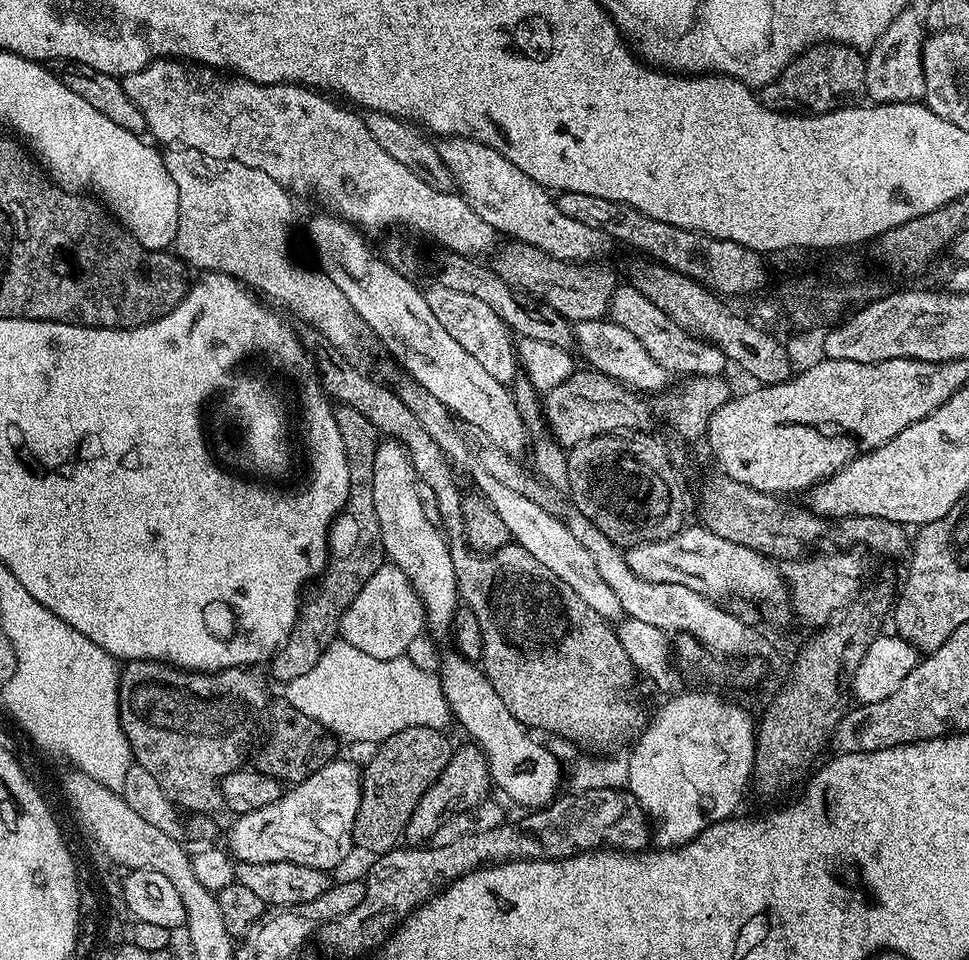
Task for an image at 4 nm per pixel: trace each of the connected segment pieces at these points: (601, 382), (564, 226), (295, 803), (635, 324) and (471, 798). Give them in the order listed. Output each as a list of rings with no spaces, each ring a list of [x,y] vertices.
[[[577,370],[562,382],[562,386],[546,393],[542,400],[542,415],[556,443],[571,446],[595,436],[647,429],[652,412],[644,400],[647,399],[641,398],[633,389],[625,388],[598,371]]]
[[[449,136],[439,141],[438,149],[464,201],[472,207],[474,214],[478,214],[478,218],[482,218],[482,222],[490,222],[497,233],[504,235],[505,232],[512,240],[538,246],[538,250],[546,250],[546,254],[554,258],[575,264],[600,262],[605,259],[603,256],[611,254],[614,241],[609,232],[586,226],[562,214],[553,193],[518,170],[518,166],[514,166],[514,162],[510,162],[510,158],[503,156],[497,148],[470,140],[467,136]]]
[[[337,758],[331,760],[326,766],[322,766],[322,770],[318,770],[314,774],[310,774],[302,782],[291,785],[287,790],[281,791],[278,802],[270,802],[270,806],[262,806],[262,810],[250,810],[249,812],[241,812],[235,817],[236,820],[232,824],[232,829],[228,832],[228,844],[231,855],[235,857],[237,861],[249,864],[250,862],[298,862],[298,866],[310,866],[311,868],[317,868],[323,872],[331,873],[332,868],[336,868],[344,859],[348,856],[348,851],[353,851],[354,841],[352,835],[354,834],[354,822],[358,818],[358,806],[360,805],[360,781],[362,779],[362,768],[358,763],[351,764],[348,760],[343,758]]]
[[[631,282],[621,283],[616,288],[612,295],[610,318],[618,326],[626,326],[626,330],[630,330],[630,334],[634,334],[634,338],[646,346],[654,362],[658,362],[670,374],[681,372],[688,377],[717,376],[725,371],[724,366],[727,367],[728,361],[720,350],[703,344],[682,330],[682,326],[670,322],[670,318],[666,318],[666,314],[662,314],[662,310],[658,310],[658,306],[654,306],[654,302],[650,302],[650,298],[646,298],[646,294],[642,294]]]
[[[467,742],[457,747],[446,762],[446,770],[430,786],[414,808],[410,822],[406,826],[403,839],[412,846],[424,846],[444,822],[457,813],[467,813],[483,800],[489,799],[488,788],[493,787],[492,775],[488,773],[488,757],[483,748],[475,742]]]

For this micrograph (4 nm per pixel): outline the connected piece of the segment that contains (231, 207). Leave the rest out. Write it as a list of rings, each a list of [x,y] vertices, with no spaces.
[[[173,147],[163,153],[166,170],[178,186],[178,230],[176,231],[175,255],[184,261],[189,269],[200,268],[201,273],[221,272],[235,276],[254,290],[278,300],[289,308],[305,325],[314,327],[347,360],[359,361],[360,347],[364,344],[366,332],[360,321],[360,315],[350,306],[346,294],[330,282],[330,278],[315,267],[303,268],[296,264],[288,247],[292,244],[292,200],[293,197],[270,174],[254,170],[237,160],[215,160],[204,156],[193,148]]]

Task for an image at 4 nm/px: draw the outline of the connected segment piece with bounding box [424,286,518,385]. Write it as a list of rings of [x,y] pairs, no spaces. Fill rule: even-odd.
[[[432,286],[424,292],[426,302],[430,302],[430,310],[434,310],[434,318],[446,326],[450,338],[466,349],[466,354],[474,354],[482,366],[486,366],[487,372],[498,382],[511,385],[518,376],[518,359],[514,336],[510,329],[486,306],[486,302],[473,298],[471,294],[462,294],[459,290],[446,290],[439,286]],[[517,372],[517,373],[516,373]]]

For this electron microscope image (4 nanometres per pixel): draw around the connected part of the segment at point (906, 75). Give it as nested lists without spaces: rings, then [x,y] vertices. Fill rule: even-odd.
[[[905,6],[904,9],[895,16],[890,22],[890,26],[879,38],[875,44],[866,52],[866,63],[864,65],[864,73],[866,74],[866,82],[864,83],[864,91],[867,99],[872,104],[901,104],[902,102],[910,102],[915,104],[923,101],[924,98],[924,71],[920,65],[920,49],[926,39],[926,29],[919,11],[915,12],[912,6]]]

